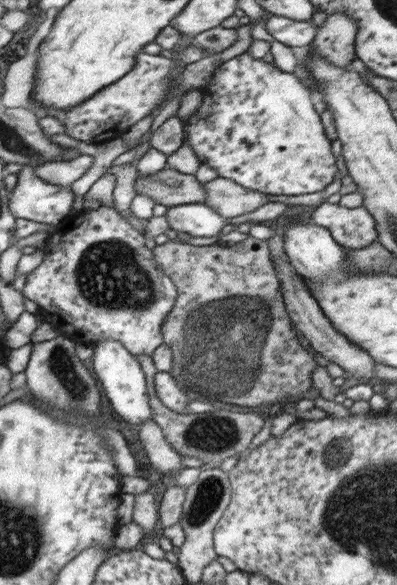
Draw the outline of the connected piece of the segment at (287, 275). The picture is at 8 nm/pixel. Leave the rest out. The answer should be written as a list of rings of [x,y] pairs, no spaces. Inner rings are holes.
[[[281,230],[274,233],[267,239],[267,244],[270,250],[271,258],[274,260],[278,277],[280,278],[283,291],[283,302],[285,303],[286,311],[291,317],[294,326],[300,332],[302,337],[306,337],[311,348],[316,353],[323,355],[330,362],[340,365],[344,372],[352,375],[355,379],[374,379],[374,367],[372,367],[372,359],[366,357],[364,351],[360,351],[356,345],[348,343],[344,335],[340,335],[336,328],[329,322],[329,319],[320,309],[318,302],[312,297],[312,294],[304,284],[304,279],[296,273],[296,270],[289,262],[284,247],[285,237]]]

